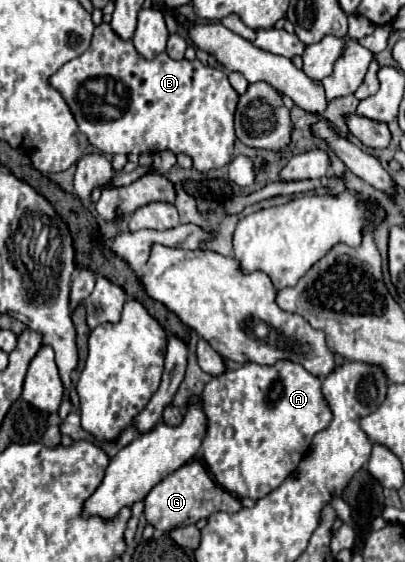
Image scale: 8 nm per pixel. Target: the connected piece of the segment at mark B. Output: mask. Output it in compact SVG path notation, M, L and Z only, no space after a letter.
M101 22L95 28L89 50L67 62L49 78L49 82L63 94L79 124L79 130L103 154L155 154L161 150L171 150L175 154L183 152L193 158L193 166L199 172L221 168L231 160L235 142L233 114L239 96L231 88L223 70L203 66L199 60L175 62L165 52L153 60L145 60L137 54L131 42L123 42L109 24Z

